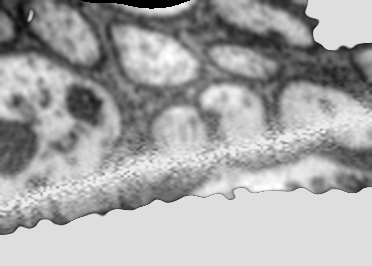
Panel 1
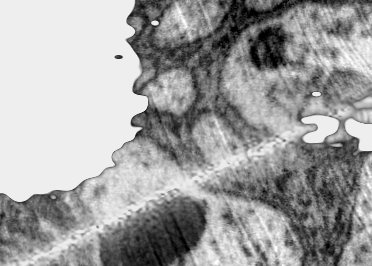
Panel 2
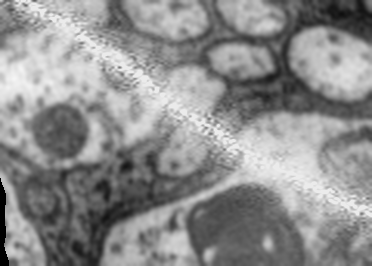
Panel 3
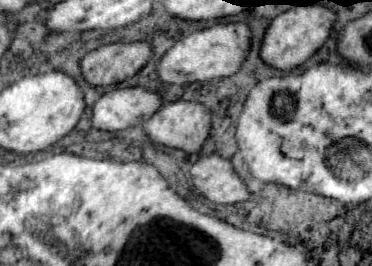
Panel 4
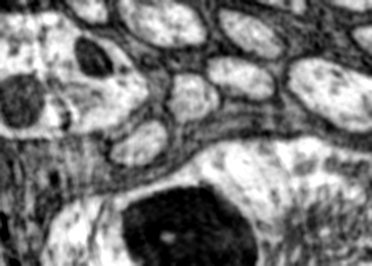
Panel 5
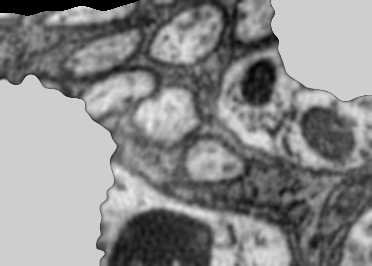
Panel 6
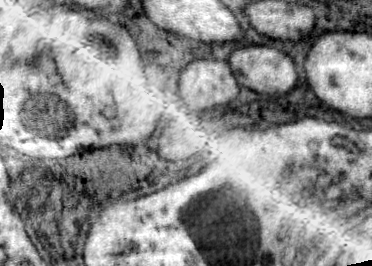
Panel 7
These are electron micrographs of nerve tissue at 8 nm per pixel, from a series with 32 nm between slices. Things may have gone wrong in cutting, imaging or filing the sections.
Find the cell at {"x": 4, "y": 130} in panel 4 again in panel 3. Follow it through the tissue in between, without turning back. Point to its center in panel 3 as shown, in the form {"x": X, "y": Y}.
{"x": 333, "y": 62}

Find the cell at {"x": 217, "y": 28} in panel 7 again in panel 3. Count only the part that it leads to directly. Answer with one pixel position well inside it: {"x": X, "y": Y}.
{"x": 156, "y": 8}

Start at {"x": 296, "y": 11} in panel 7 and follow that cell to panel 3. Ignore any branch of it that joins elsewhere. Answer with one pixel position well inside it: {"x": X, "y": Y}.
{"x": 253, "y": 16}

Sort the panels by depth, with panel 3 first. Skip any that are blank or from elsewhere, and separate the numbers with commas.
3, 6, 5, 2, 4, 1, 7

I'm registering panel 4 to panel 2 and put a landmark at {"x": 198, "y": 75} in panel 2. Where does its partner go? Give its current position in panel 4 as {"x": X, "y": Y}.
{"x": 218, "y": 113}

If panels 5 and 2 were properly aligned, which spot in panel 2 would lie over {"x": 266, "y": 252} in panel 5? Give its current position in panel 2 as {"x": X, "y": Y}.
{"x": 89, "y": 253}

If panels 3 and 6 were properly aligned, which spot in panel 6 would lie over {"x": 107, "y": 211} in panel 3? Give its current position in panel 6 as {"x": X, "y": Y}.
{"x": 291, "y": 210}

